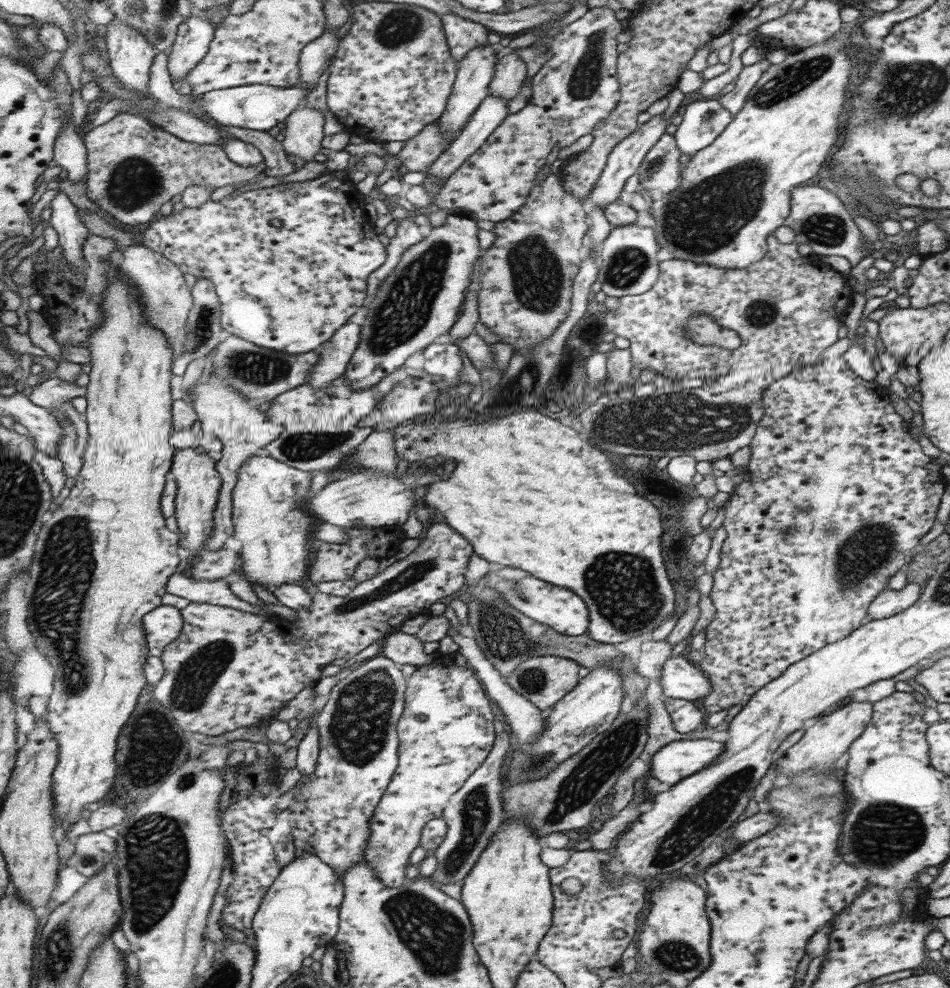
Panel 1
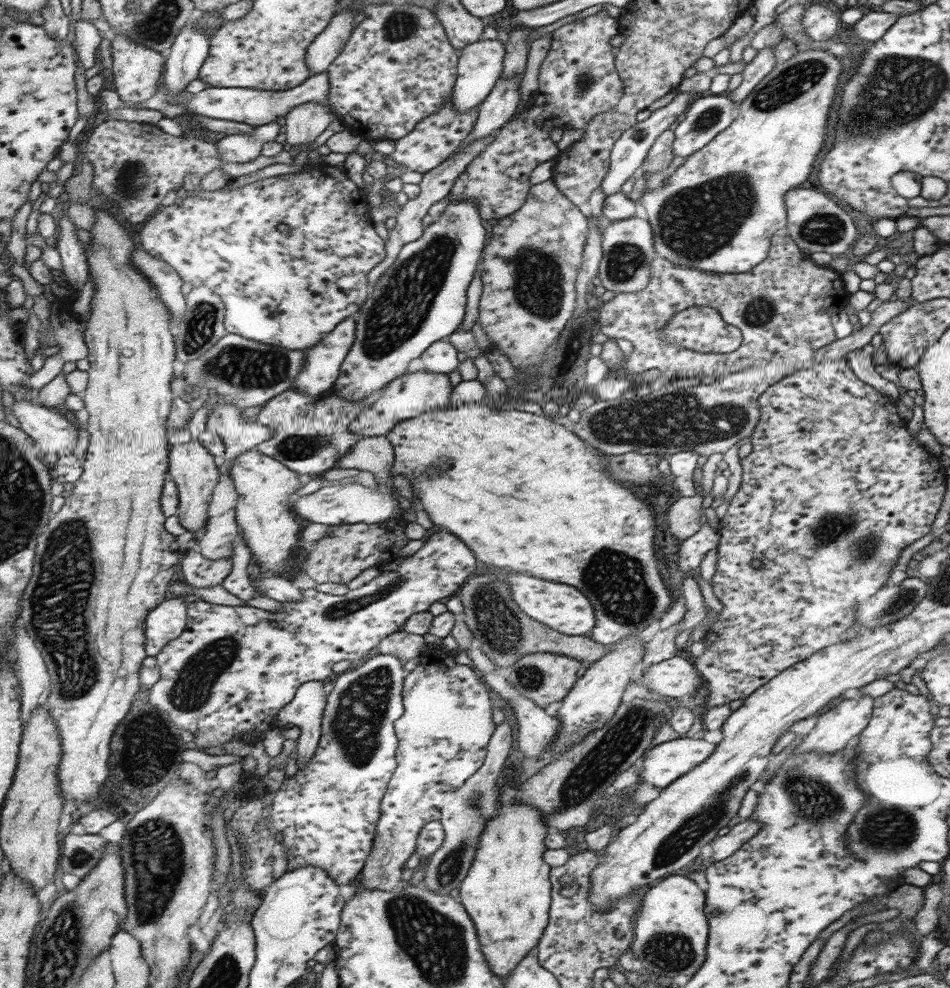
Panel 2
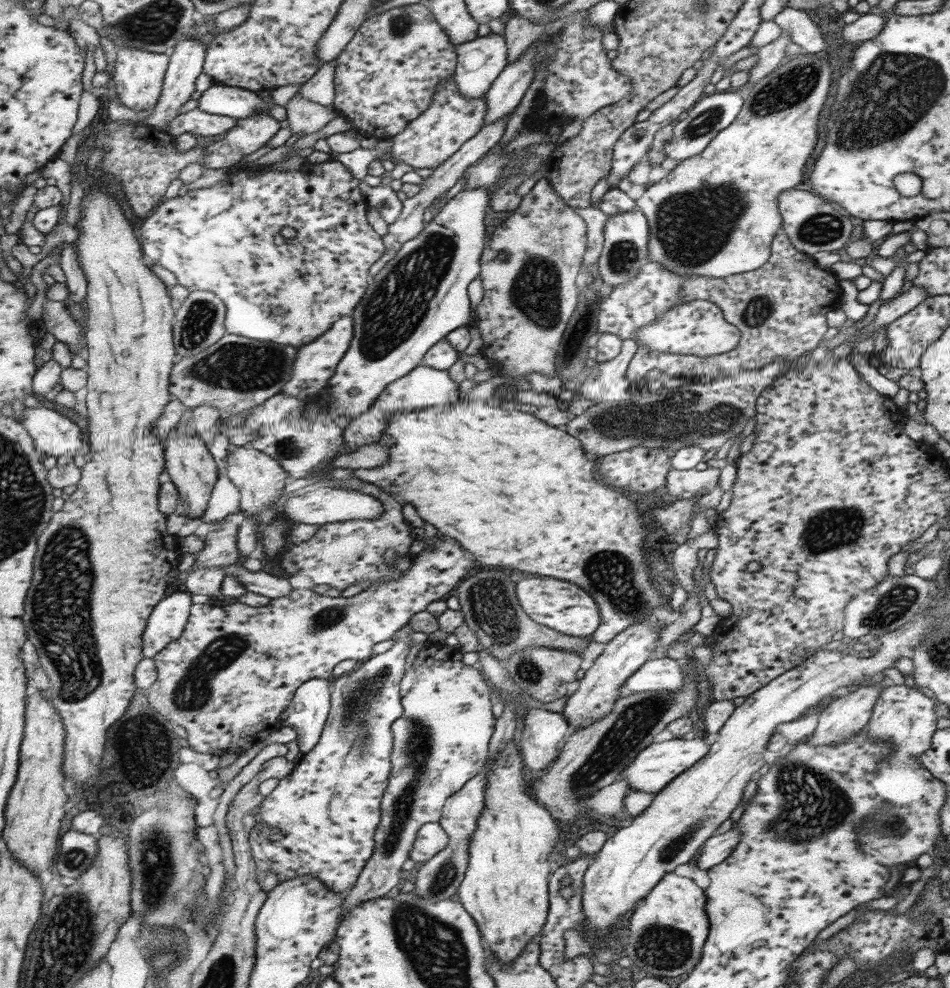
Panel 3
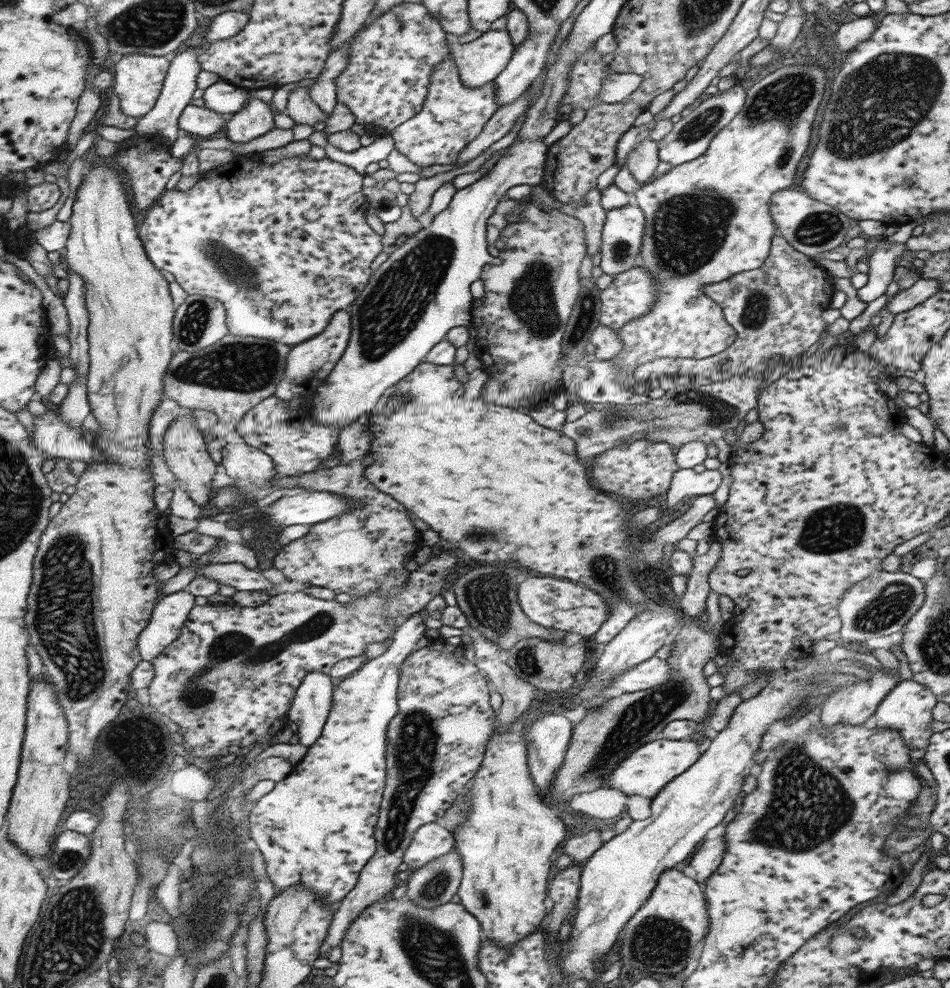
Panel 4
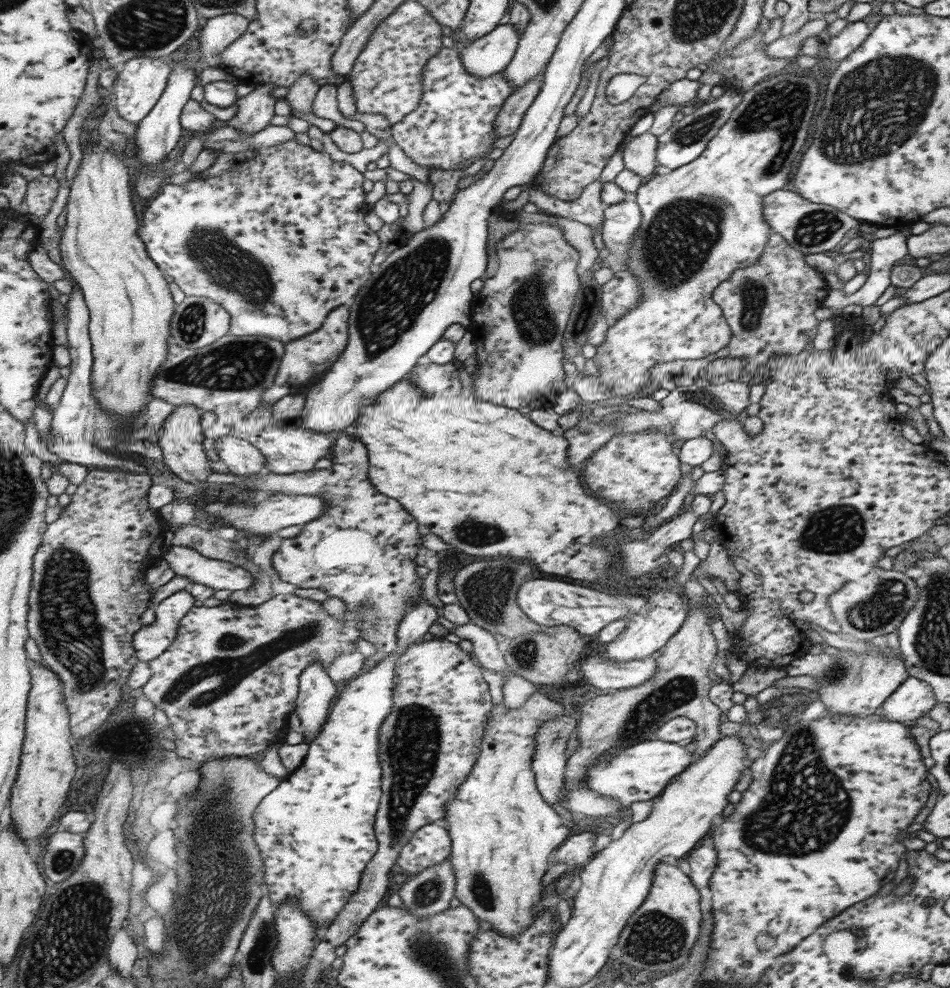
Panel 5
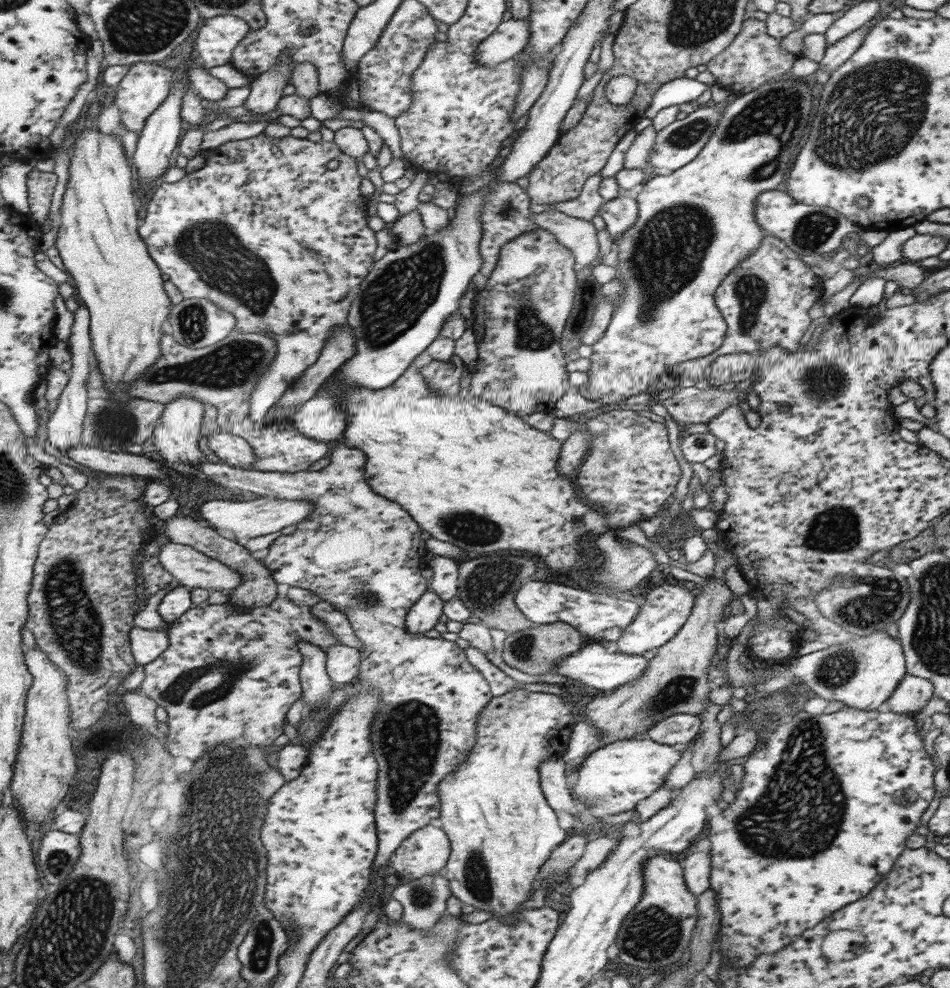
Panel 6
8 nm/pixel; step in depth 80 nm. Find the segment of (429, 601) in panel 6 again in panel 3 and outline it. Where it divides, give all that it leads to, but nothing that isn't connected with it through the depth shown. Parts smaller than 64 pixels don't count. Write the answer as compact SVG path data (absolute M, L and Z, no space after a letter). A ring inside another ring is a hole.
M405 625L396 634L390 651L370 657L355 672L333 680L332 707L320 741L311 752L298 758L292 773L281 779L278 788L255 810L255 824L260 828L257 841L270 859L270 870L278 874L280 883L313 874L339 894L357 884L362 870L374 856L376 833L382 824L382 800L393 772L391 728L404 711L401 686L413 633L413 628Z

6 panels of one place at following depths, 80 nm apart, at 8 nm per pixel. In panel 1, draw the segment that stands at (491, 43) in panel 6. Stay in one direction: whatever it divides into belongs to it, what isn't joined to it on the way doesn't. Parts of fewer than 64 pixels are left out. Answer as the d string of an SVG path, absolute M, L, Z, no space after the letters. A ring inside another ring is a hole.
M483 46L482 49L473 49L459 61L458 77L451 89L450 99L446 103L445 113L439 120L444 135L459 132L466 124L477 106L487 97L488 86L496 69L498 58L495 57L497 46Z

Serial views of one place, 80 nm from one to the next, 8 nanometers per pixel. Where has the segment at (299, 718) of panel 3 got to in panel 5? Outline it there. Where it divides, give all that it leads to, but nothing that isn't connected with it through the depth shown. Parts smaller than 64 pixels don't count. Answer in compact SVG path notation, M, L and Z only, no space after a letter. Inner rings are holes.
M321 661L312 662L302 672L295 713L301 722L300 731L309 741L313 742L323 731L340 687L327 675Z

